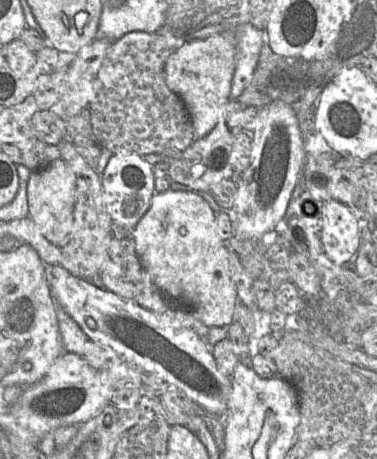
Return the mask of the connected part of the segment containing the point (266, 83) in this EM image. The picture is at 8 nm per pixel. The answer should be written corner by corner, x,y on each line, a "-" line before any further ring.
264,34
264,42
261,48
258,64
253,78
249,86
236,100
239,100
239,102
242,104
255,106
257,108
262,108
275,100
282,100
286,102
294,110
298,118
303,138
303,131
316,131
316,111
320,101
322,90
326,85
321,84
321,76
324,76
323,71
314,70
311,62
313,61
304,61
300,58
286,57
274,53
274,51
270,47
268,38
265,37

